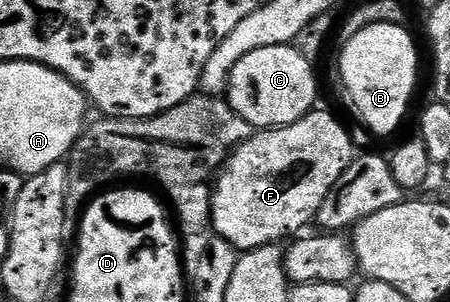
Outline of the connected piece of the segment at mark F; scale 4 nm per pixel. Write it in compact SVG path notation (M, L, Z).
M315 109L287 127L251 134L217 176L211 207L213 234L224 237L240 253L297 236L301 227L312 223L324 197L355 158L345 125L330 111Z

